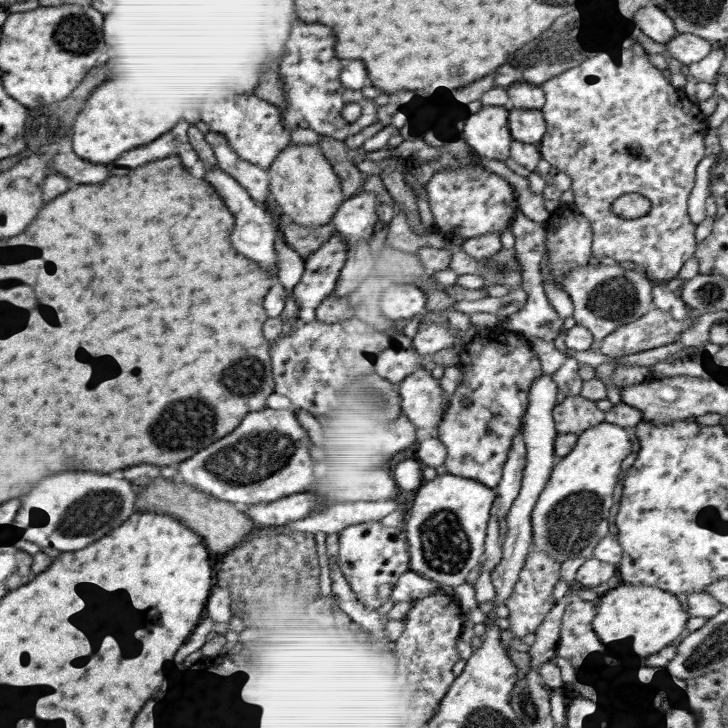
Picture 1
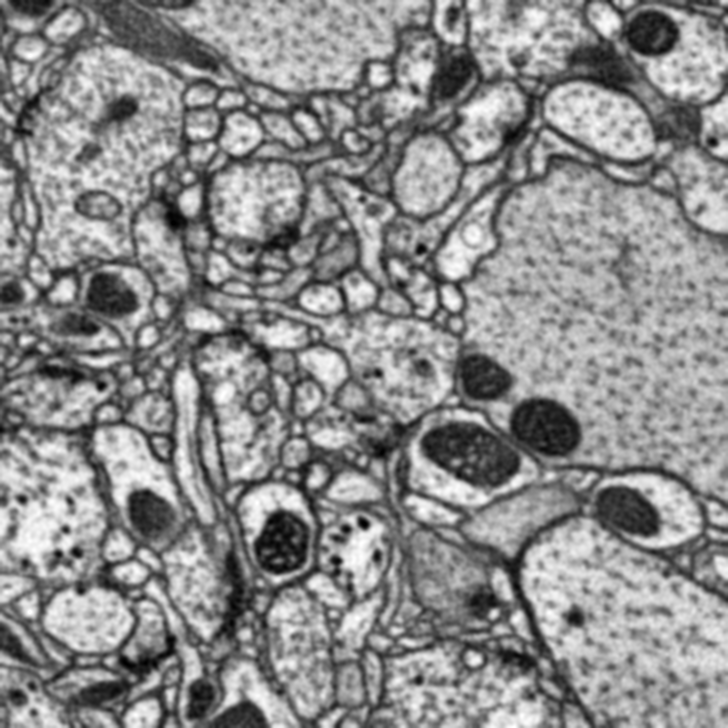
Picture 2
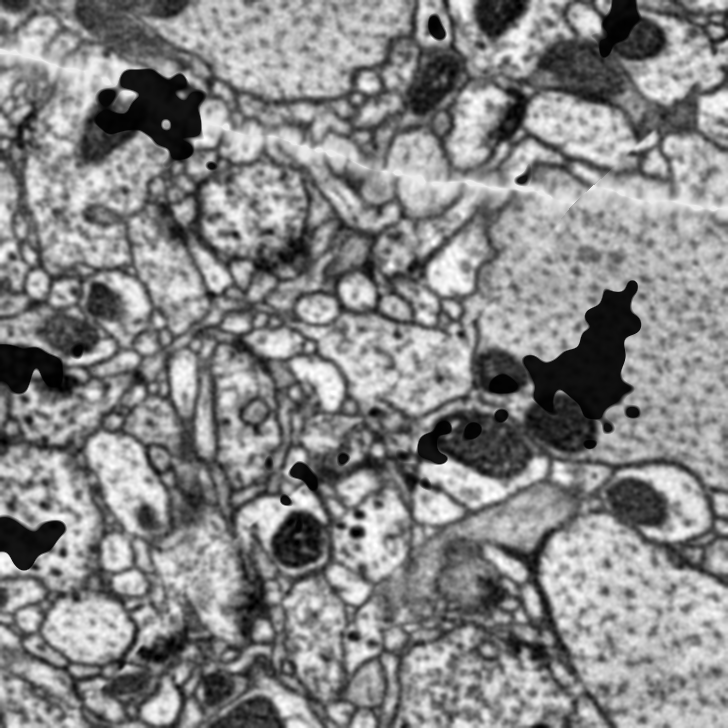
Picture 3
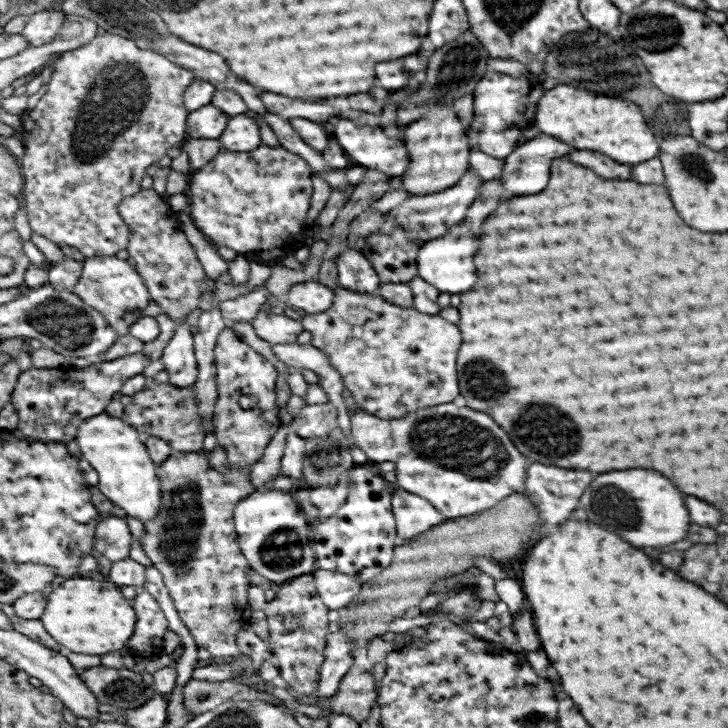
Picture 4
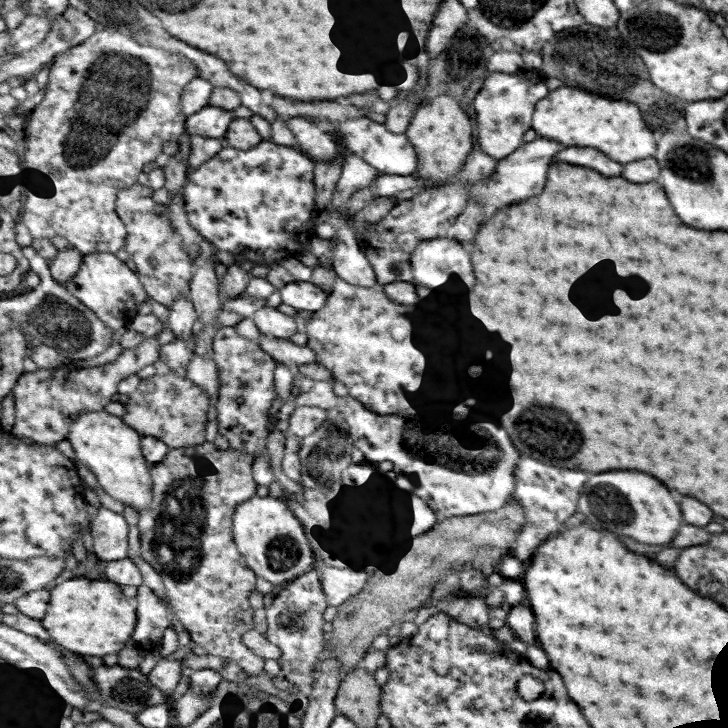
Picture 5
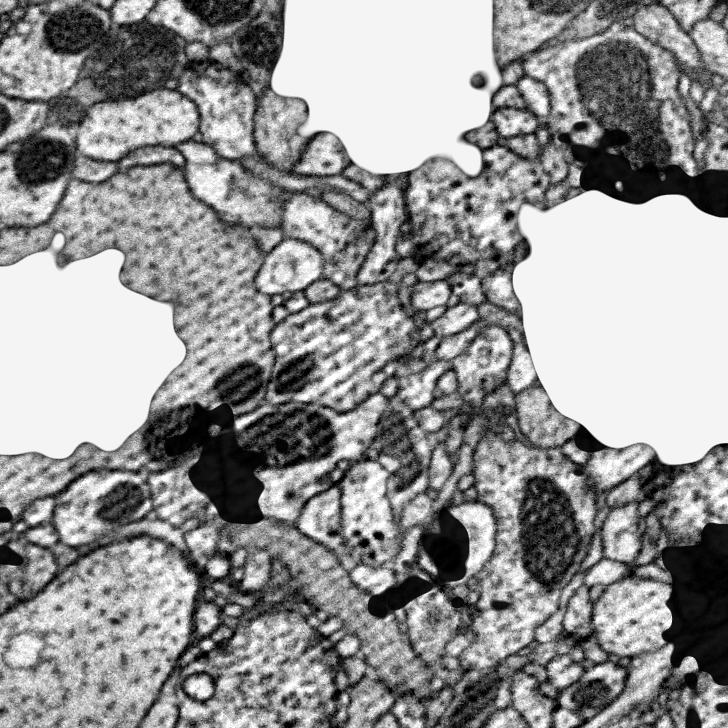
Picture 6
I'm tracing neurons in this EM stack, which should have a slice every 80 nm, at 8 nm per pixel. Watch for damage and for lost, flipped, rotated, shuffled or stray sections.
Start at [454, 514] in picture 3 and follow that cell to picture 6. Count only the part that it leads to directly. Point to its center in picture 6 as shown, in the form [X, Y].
[319, 521]

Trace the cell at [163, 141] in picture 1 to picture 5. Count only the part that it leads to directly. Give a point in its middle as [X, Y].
[522, 176]

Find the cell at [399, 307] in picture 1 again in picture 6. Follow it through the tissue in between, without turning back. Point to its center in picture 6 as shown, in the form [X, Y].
[426, 296]

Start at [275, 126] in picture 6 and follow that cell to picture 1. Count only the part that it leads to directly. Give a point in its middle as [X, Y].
[303, 188]

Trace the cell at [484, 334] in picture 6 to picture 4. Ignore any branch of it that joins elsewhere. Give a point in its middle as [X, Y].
[245, 434]

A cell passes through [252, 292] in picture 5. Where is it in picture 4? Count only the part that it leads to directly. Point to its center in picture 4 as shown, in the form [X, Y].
[247, 308]

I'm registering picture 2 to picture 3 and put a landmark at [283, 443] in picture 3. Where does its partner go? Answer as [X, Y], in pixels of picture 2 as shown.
[283, 432]

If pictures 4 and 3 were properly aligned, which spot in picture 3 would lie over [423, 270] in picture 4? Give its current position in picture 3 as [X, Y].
[423, 281]

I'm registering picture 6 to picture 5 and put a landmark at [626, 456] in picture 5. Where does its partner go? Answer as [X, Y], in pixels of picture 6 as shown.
[101, 456]

